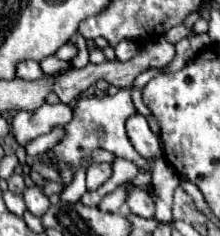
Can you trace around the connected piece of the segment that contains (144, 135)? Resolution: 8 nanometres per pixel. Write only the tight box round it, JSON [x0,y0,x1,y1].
[126,113,162,161]

